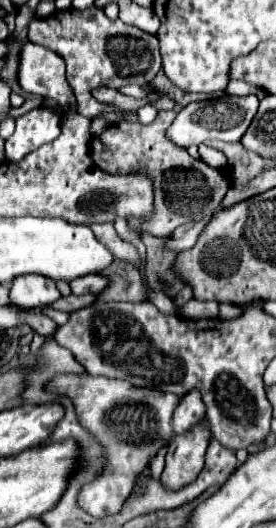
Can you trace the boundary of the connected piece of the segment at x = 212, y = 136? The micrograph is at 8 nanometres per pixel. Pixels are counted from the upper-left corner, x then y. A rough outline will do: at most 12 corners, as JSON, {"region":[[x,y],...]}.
{"region":[[257,96],[187,104],[167,130],[177,146],[241,142]]}

